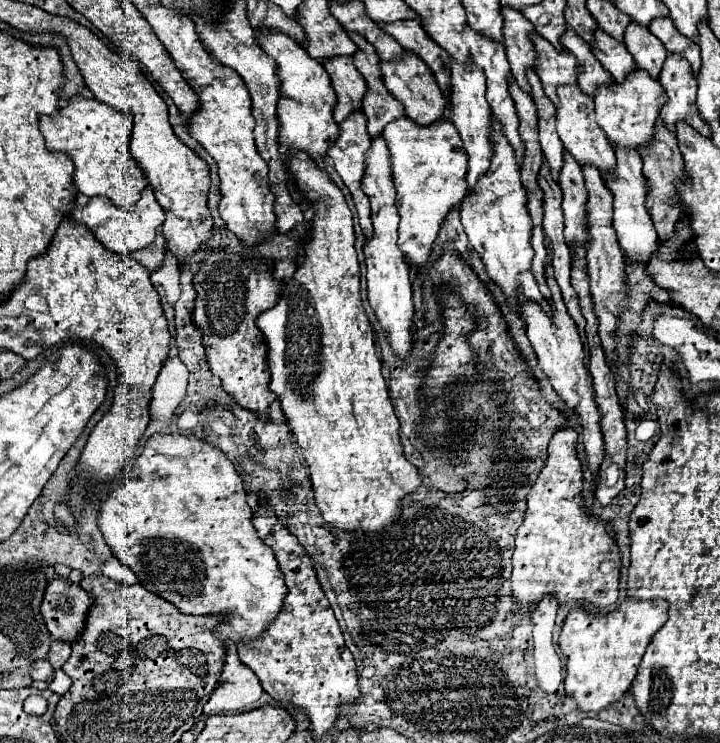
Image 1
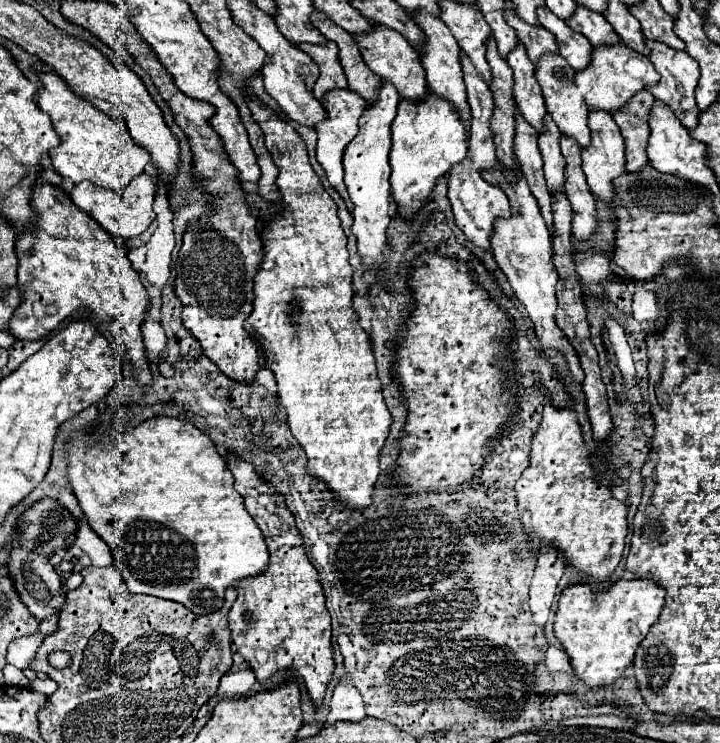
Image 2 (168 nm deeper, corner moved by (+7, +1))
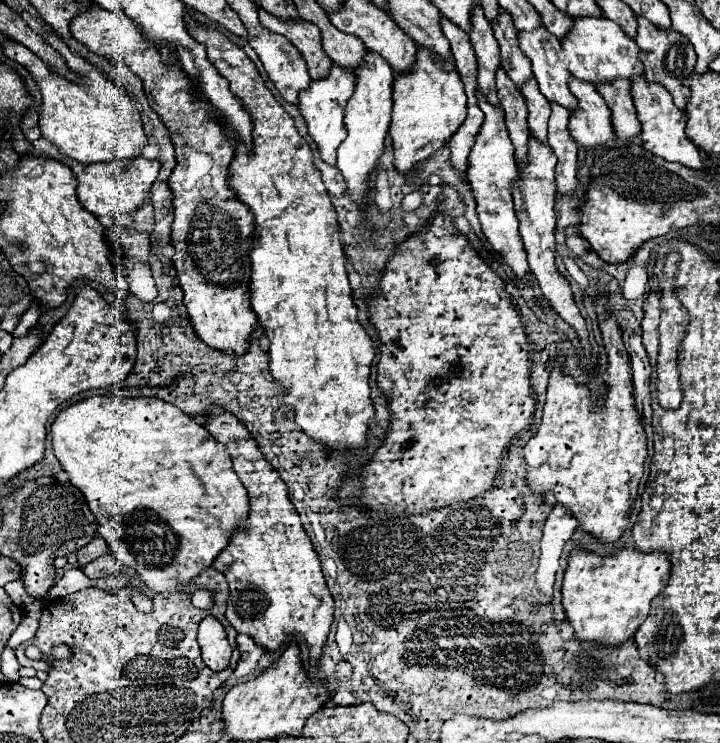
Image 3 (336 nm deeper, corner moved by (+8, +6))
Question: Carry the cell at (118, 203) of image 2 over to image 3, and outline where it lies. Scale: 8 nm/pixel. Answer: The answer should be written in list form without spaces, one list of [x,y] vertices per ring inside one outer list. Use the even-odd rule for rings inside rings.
[[[138,156],[138,160],[134,160],[134,164],[126,168],[126,172],[118,172],[116,166],[118,164],[90,164],[90,166],[84,166],[84,170],[76,176],[78,178],[76,194],[78,194],[80,204],[98,218],[102,216],[112,218],[118,214],[138,212],[144,200],[148,200],[150,186],[156,180],[158,170],[160,170],[160,162],[146,160],[144,156]]]

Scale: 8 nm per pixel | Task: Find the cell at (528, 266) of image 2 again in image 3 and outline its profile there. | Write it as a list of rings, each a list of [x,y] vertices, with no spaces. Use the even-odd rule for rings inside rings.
[[[478,92],[480,98],[480,108],[484,112],[484,124],[476,136],[476,142],[472,146],[472,152],[468,156],[468,182],[474,192],[476,204],[478,204],[478,218],[482,224],[482,232],[490,246],[502,256],[502,260],[514,270],[514,274],[522,280],[528,282],[530,266],[526,260],[526,252],[522,246],[522,238],[518,234],[520,220],[514,210],[512,202],[512,188],[518,182],[518,166],[514,160],[514,146],[508,138],[508,130],[504,124],[504,114],[498,108],[490,108],[486,100],[482,100],[482,94]]]

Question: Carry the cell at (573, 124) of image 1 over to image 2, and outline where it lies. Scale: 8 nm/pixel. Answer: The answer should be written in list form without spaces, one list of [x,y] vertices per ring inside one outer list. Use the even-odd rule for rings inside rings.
[[[545,53],[545,57],[541,57],[535,65],[535,79],[539,81],[543,89],[545,107],[551,113],[553,121],[557,123],[559,131],[573,137],[581,147],[587,147],[591,141],[591,131],[587,127],[589,109],[587,109],[587,103],[583,101],[583,95],[579,93],[575,85],[575,71],[571,69],[571,65],[567,65],[567,61],[559,57],[559,53]]]

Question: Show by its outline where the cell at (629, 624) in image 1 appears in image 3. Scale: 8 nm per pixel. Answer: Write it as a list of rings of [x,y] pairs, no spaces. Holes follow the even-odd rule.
[[[626,546],[614,556],[596,556],[576,548],[570,554],[562,584],[562,606],[566,620],[572,624],[576,638],[584,642],[598,642],[600,650],[620,648],[634,638],[638,626],[650,612],[650,602],[668,584],[670,558],[662,552],[636,552]]]

